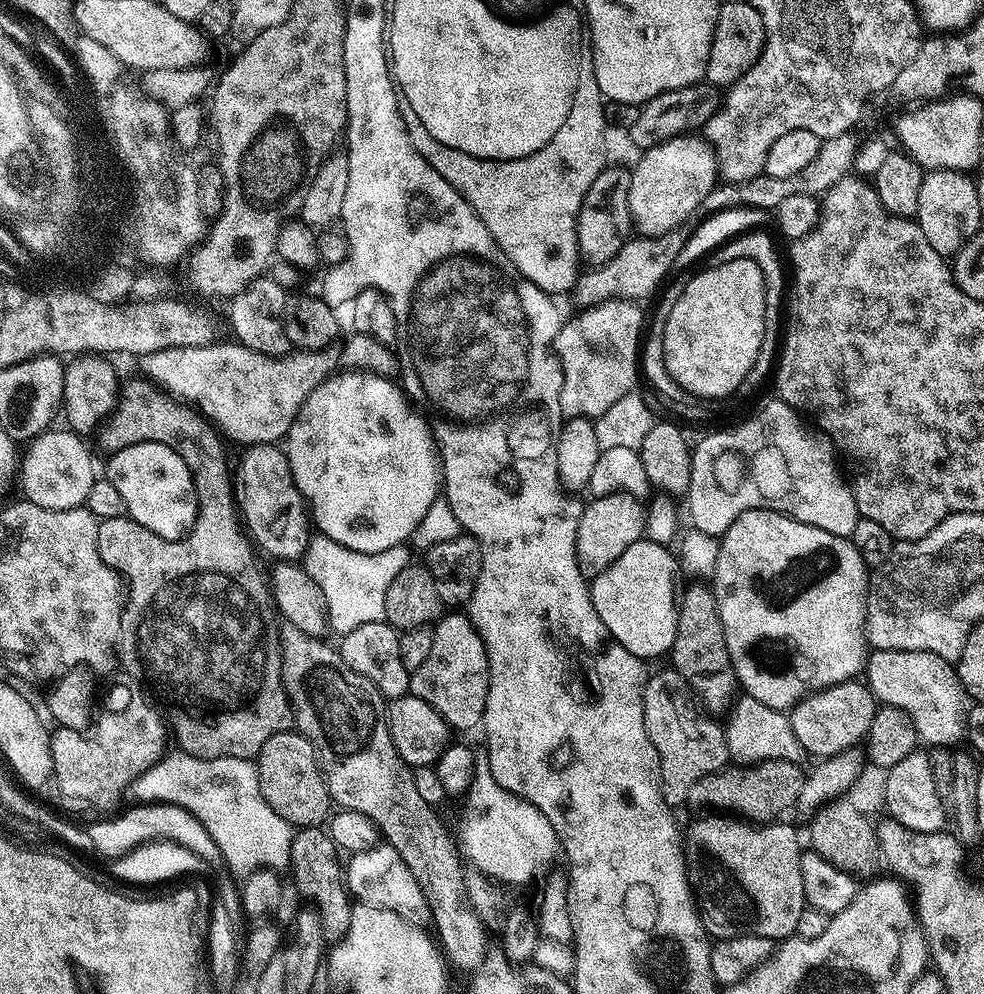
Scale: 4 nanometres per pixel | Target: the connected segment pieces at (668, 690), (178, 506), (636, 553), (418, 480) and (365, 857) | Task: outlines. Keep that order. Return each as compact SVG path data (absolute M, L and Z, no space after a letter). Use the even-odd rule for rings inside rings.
M667 671L651 673L650 678L645 679L644 725L656 751L662 798L670 806L684 806L688 804L688 795L694 787L694 782L725 767L730 757L724 728L716 725L712 721L715 719L698 707L697 701L692 697L693 690L688 680L682 678L680 672ZM656 684L660 684L660 688L656 688Z
M112 476L109 480L122 494L125 513L146 530L167 540L181 540L196 520L196 491L191 476Z
M641 538L612 564L610 571L598 574L590 584L598 618L606 622L610 634L619 644L645 662L651 661L651 656L671 653L676 633L678 560L667 551L665 545Z
M293 476L293 482L319 535L366 554L403 545L442 492L442 476Z
M378 842L362 852L351 853L346 860L346 883L351 899L361 907L398 913L410 925L425 927L431 923L431 908L417 879L387 842Z

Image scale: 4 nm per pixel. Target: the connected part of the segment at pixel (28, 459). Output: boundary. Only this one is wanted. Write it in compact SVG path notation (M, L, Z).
M45 430L27 445L28 453L23 453L18 466L18 480L24 487L23 499L46 510L70 510L88 503L90 486L98 478L92 469L92 456L81 437L71 430L52 432Z

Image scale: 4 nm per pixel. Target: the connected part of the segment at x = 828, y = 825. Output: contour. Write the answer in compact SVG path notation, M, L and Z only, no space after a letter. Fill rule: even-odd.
M840 796L840 804L829 801L832 808L820 806L811 817L810 844L811 851L826 858L835 868L863 878L870 875L877 862L880 862L880 840L877 829L873 828L871 817L859 810L856 803L846 796Z

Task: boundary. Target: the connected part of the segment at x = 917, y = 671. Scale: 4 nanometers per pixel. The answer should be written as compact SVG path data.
M902 650L869 651L866 657L866 687L881 705L901 708L914 722L916 735L928 744L952 744L965 735L966 697L955 667L929 652Z

